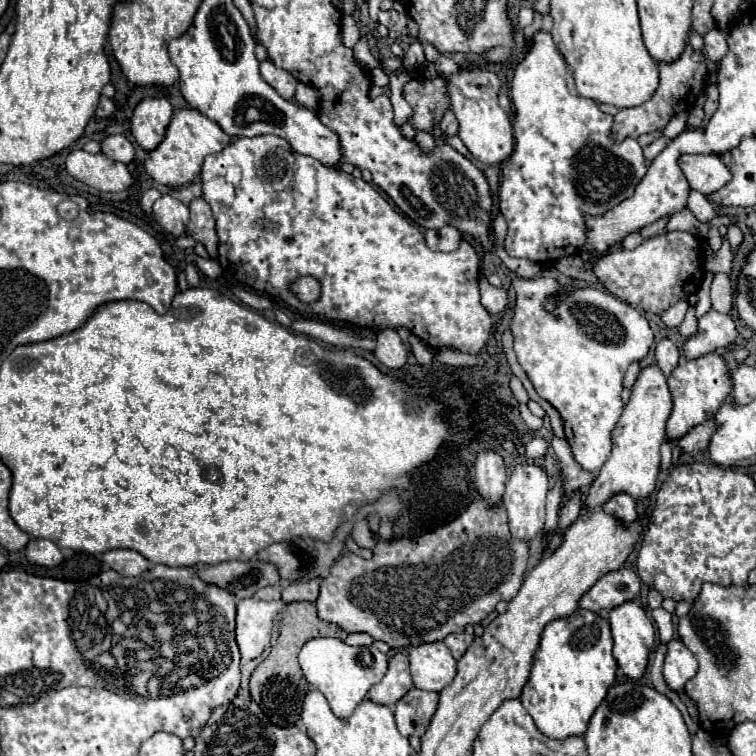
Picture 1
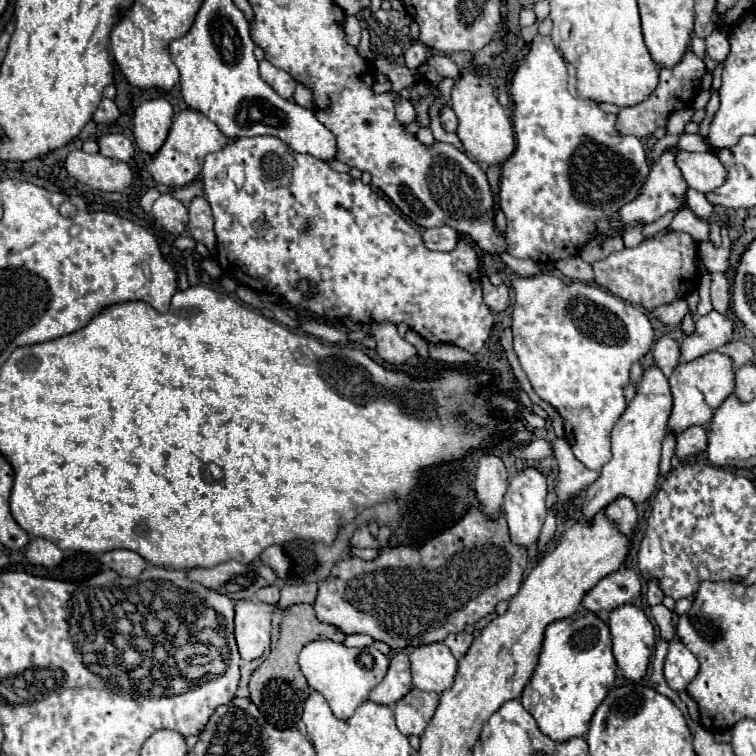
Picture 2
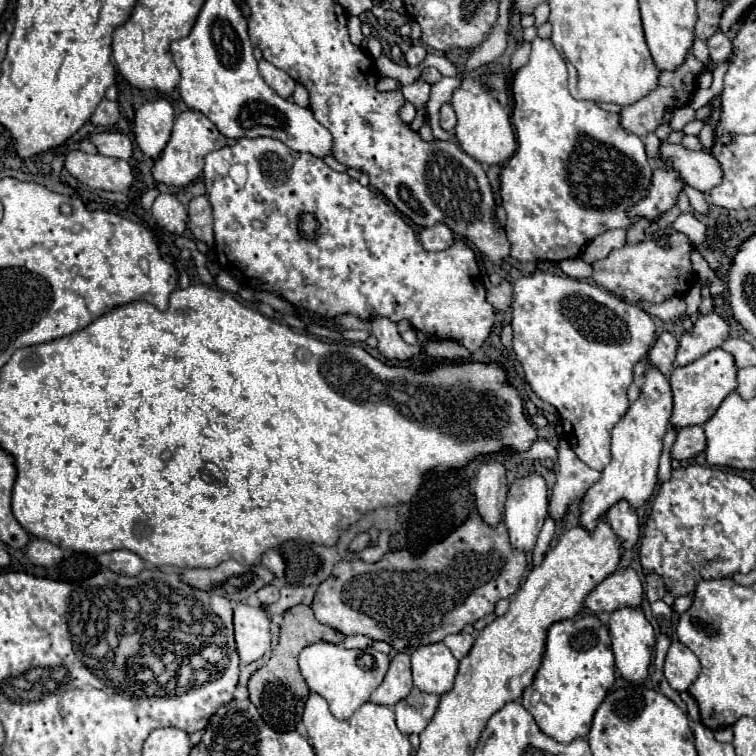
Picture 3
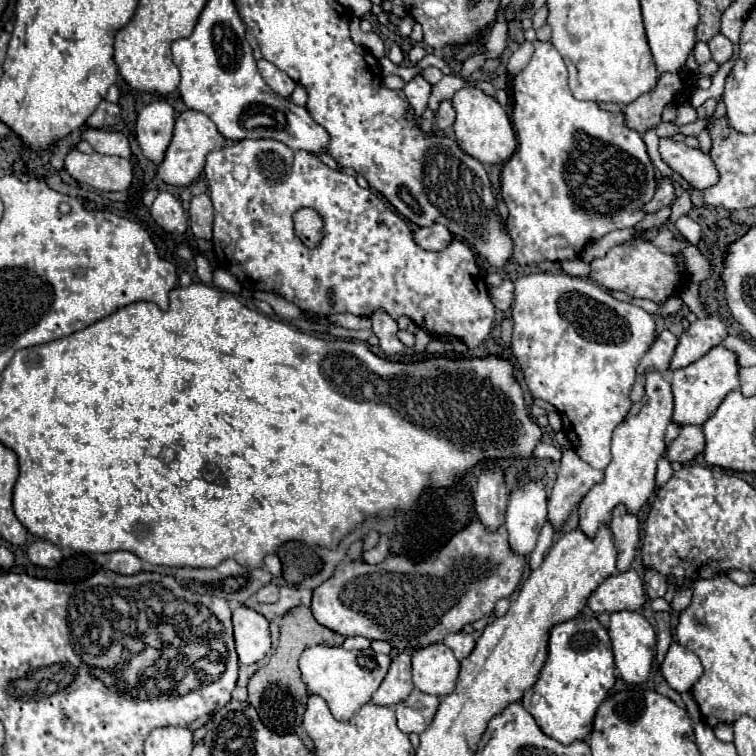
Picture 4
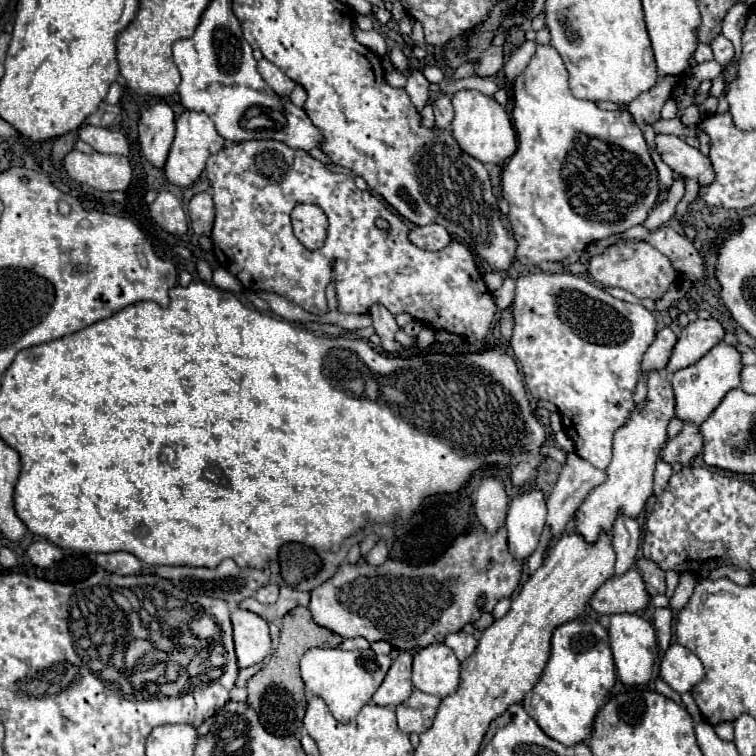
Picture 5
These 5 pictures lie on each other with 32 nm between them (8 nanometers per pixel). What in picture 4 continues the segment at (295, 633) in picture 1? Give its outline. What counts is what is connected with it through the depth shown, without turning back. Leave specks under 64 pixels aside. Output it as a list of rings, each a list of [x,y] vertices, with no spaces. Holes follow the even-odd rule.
[[[296,606],[284,614],[280,626],[280,644],[274,650],[270,662],[262,666],[248,682],[248,702],[258,710],[260,720],[266,728],[276,734],[296,734],[302,726],[302,716],[306,710],[306,684],[300,678],[298,658],[300,654],[316,644],[338,644],[338,634],[330,628],[318,624],[306,606]]]

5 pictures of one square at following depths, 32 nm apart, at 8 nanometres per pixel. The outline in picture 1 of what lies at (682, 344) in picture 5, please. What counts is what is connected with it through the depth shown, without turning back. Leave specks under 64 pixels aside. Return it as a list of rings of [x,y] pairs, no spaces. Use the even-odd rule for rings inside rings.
[[[710,310],[698,320],[698,332],[684,342],[684,358],[694,360],[718,348],[726,348],[736,340],[736,324],[728,314]]]

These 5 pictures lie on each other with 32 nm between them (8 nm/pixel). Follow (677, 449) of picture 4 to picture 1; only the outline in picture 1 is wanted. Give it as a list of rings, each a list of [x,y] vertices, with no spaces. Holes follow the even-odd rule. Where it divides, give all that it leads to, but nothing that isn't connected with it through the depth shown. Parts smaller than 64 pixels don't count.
[[[708,420],[706,424],[698,424],[690,432],[686,432],[678,440],[678,448],[682,450],[682,454],[690,454],[694,450],[706,450],[710,436],[712,436],[712,420]]]

